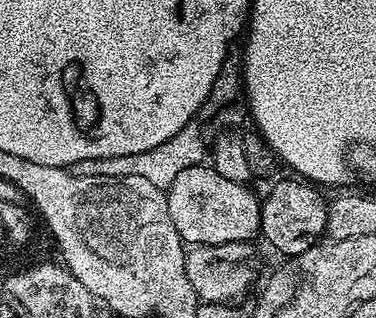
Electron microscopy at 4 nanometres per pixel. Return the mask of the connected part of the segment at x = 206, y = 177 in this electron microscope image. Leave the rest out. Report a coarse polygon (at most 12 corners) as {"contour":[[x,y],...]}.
{"contour":[[211,165],[166,190],[185,243],[229,246],[259,231],[261,199]]}

